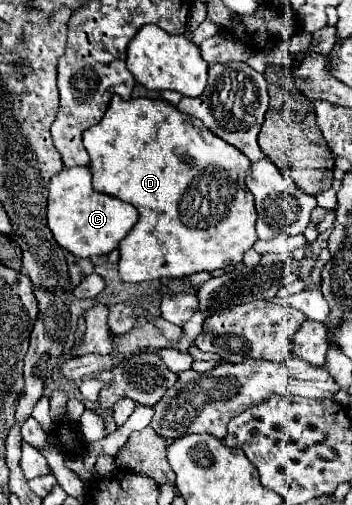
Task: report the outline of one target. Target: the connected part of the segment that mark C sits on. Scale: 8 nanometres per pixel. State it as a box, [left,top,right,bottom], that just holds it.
[48,167,138,257]

